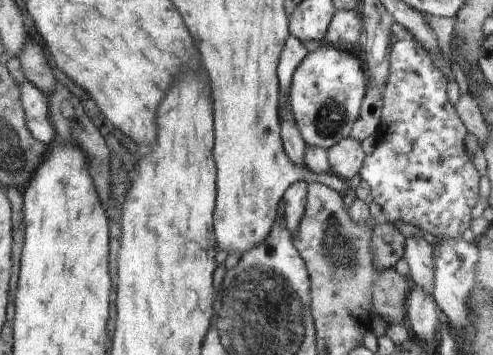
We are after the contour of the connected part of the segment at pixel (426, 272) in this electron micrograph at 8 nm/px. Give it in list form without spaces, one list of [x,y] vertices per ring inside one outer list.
[[[407,238],[404,260],[408,262],[410,278],[418,288],[432,294],[435,283],[435,254],[431,244],[422,238]]]

